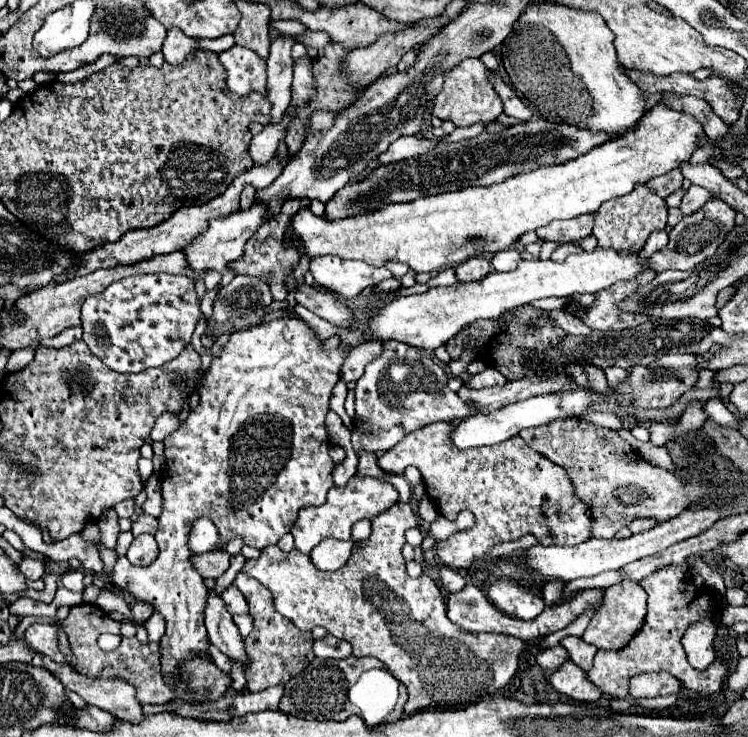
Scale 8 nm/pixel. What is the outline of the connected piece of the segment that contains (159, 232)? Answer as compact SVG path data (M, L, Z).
M289 153L283 161L279 161L277 155L273 155L273 159L267 163L267 165L253 165L253 169L249 169L247 173L239 175L225 193L221 193L219 197L211 199L209 203L205 205L199 205L199 207L181 207L177 209L167 221L163 221L161 225L157 227L151 227L151 229L137 229L137 231L129 231L125 233L117 243L105 243L103 247L97 247L93 251L87 251L83 255L83 265L79 269L79 275L85 275L85 273L91 273L95 269L101 269L101 267L115 267L115 265L133 265L133 263L139 263L139 261L147 261L155 255L163 255L163 253L173 253L173 251L181 251L183 245L187 247L187 243L191 243L199 233L205 233L207 231L207 225L211 219L219 219L219 217L227 217L229 213L235 213L239 211L239 197L241 197L241 191L247 187L247 185L253 185L257 191L259 189L265 189L267 185L271 185L279 173L285 169L287 161L291 159L293 155Z

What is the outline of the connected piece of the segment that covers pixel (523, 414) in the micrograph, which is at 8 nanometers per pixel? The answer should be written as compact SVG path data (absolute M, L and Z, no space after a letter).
M547 393L547 395L537 395L537 397L529 397L511 405L505 405L499 411L493 411L489 415L473 415L463 419L461 423L455 425L455 431L451 435L453 445L457 445L459 449L467 449L467 447L483 447L483 445L495 445L501 441L507 441L513 435L519 435L521 429L529 429L529 427L539 427L539 425L547 425L547 421L553 419L569 419L561 409L559 409L559 393Z

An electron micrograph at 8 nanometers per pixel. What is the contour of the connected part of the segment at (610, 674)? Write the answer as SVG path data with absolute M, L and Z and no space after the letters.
M669 565L661 567L649 577L639 581L641 587L647 591L647 617L645 625L639 631L637 637L629 641L627 647L619 651L597 651L593 667L589 669L589 679L605 693L611 697L627 697L629 695L629 679L639 673L651 673L651 671L669 671L675 675L687 689L699 691L703 695L717 693L723 685L723 679L729 673L729 665L723 659L715 659L707 671L695 671L687 655L681 647L681 635L687 629L689 623L705 617L711 611L719 611L719 597L713 589L709 587L695 587L693 579L689 575L687 565Z

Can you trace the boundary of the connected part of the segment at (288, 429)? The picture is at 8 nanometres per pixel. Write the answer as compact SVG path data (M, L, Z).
M299 317L289 321L273 319L251 329L235 331L223 347L221 357L213 359L199 383L199 405L189 413L181 427L163 441L167 471L165 479L161 479L163 511L155 533L159 557L149 566L137 567L126 556L120 556L113 567L113 583L153 605L153 609L163 615L167 629L159 641L161 673L171 689L193 695L189 683L183 681L181 667L189 659L211 659L203 625L209 589L189 563L191 553L187 549L187 537L191 523L197 517L209 517L225 543L233 537L243 537L247 539L247 545L263 549L291 531L299 509L321 505L325 501L327 491L333 487L333 461L329 457L331 443L325 431L325 415L329 411L331 389L339 381L339 367L345 357L347 353L341 347L323 349L319 333Z

